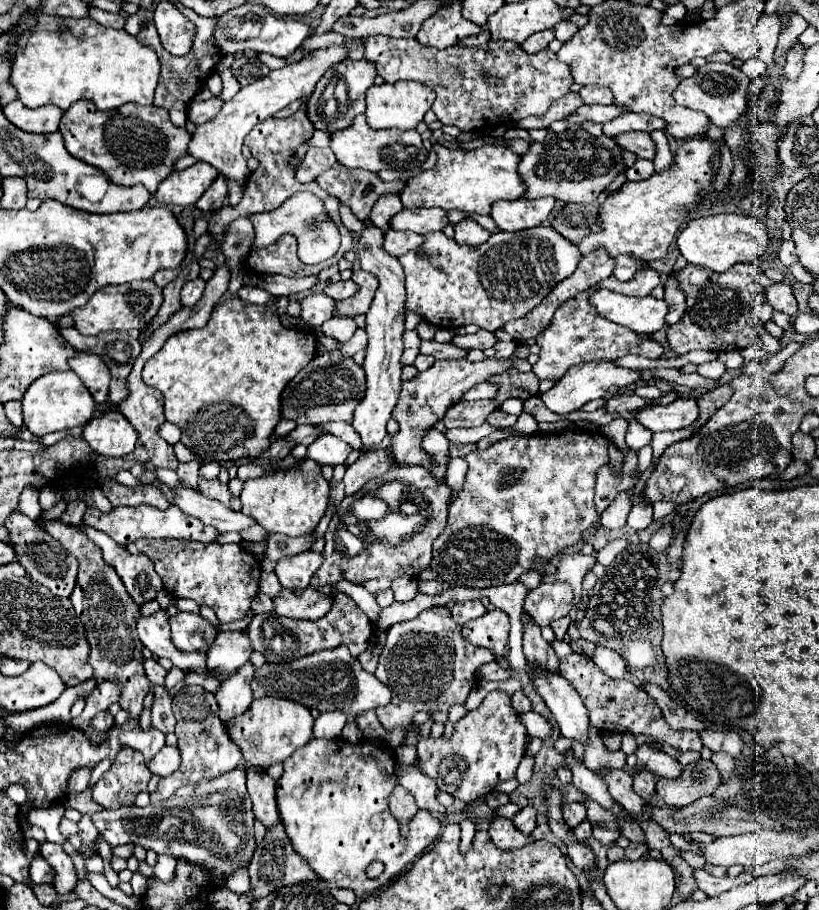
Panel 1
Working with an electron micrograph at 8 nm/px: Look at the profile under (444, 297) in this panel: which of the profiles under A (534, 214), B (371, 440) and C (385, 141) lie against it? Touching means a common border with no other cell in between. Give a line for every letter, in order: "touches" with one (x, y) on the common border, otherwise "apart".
A: touches (522, 229)
B: touches (403, 286)
C: apart

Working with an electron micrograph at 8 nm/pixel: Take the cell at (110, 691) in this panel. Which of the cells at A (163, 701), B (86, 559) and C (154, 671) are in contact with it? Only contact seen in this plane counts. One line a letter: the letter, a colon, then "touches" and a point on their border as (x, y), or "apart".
A: apart
B: touches (114, 683)
C: apart

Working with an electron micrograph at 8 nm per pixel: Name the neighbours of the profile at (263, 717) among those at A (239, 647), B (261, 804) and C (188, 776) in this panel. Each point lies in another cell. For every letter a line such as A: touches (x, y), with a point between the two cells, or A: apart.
A: apart
B: touches (254, 766)
C: touches (233, 743)

